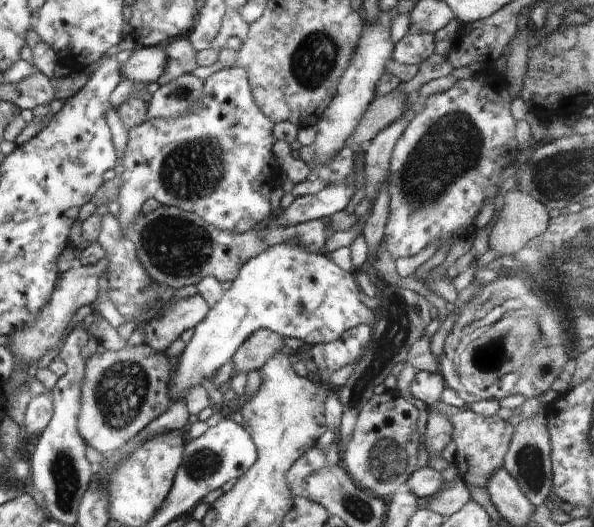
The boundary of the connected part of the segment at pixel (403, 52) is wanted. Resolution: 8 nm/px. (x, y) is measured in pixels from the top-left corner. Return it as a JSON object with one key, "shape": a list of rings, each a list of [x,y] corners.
{"shape":[[[407,33],[394,45],[392,59],[401,65],[418,66],[434,52],[432,33]]]}

